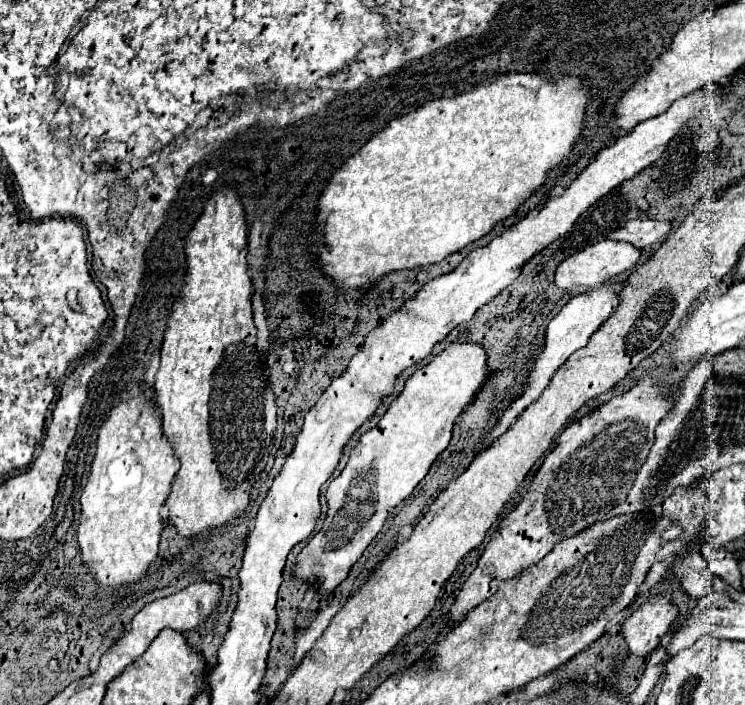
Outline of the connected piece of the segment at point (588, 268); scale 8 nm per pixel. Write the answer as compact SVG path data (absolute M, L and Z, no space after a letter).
M601 240L597 244L591 244L577 254L569 256L557 266L555 272L555 284L563 290L569 290L571 286L585 286L585 288L595 288L599 284L609 282L613 276L629 272L631 268L637 266L637 260L641 258L641 250L635 250L635 246L629 246L629 242L617 242L617 240Z

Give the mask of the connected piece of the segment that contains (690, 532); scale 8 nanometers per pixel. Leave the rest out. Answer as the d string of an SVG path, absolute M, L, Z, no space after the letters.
M705 482L681 486L677 492L673 492L673 496L663 502L663 514L677 520L677 524L669 526L661 534L661 538L675 540L681 532L685 532L685 546L689 546L693 536L699 534L701 524L705 520L703 502L705 502Z

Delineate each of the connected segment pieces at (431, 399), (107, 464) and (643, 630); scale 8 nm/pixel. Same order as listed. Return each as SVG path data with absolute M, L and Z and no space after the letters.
M471 342L449 344L427 366L421 366L411 374L411 378L405 382L405 388L391 402L391 406L381 416L377 426L373 426L371 430L361 434L359 442L351 448L349 460L343 468L343 472L335 480L329 482L327 492L325 492L327 502L329 502L327 518L323 522L323 528L299 552L297 566L293 568L295 576L299 576L303 580L319 582L321 594L331 592L335 586L339 586L347 578L351 566L363 556L365 548L373 542L373 538L383 528L389 512L395 506L399 506L415 490L415 486L427 476L435 458L449 446L455 420L471 404L471 400L481 390L487 376L489 376L489 366L487 366L485 348L471 344Z
M137 384L127 386L119 404L99 428L97 454L81 494L83 520L77 532L81 558L101 590L119 588L147 576L159 552L161 506L169 498L177 470L179 462L163 436L157 406L145 402Z
M655 596L639 606L623 624L623 636L631 654L649 656L669 632L677 616L679 610L663 596Z

